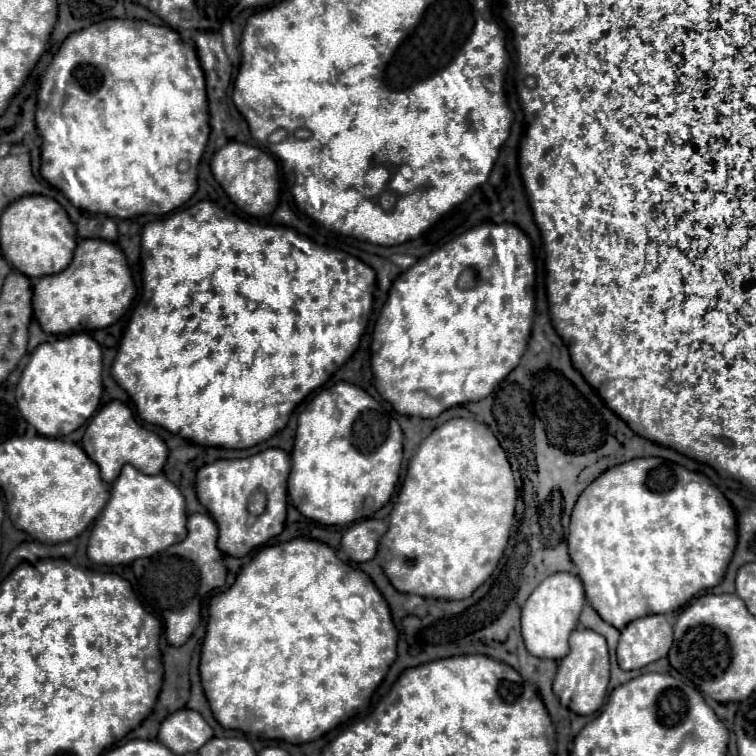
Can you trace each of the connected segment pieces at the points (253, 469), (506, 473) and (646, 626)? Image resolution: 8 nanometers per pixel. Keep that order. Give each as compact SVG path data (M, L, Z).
M269 448L239 460L215 460L199 468L195 480L197 498L217 522L219 548L223 554L241 558L255 546L281 534L285 524L289 470L289 454L281 448Z
M451 418L437 426L409 460L397 502L389 514L389 530L379 542L379 560L391 584L409 594L427 598L469 598L495 570L503 556L515 522L517 486L507 454L487 424L467 418Z
M643 616L621 630L617 662L623 670L639 670L665 658L673 642L673 616Z

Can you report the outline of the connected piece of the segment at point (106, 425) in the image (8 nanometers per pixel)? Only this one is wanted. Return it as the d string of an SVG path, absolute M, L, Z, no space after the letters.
M113 400L105 404L89 422L83 440L83 450L87 456L99 466L101 478L105 482L113 482L119 476L119 470L123 464L133 464L143 474L159 474L163 470L163 464L167 460L167 446L165 442L145 426L141 426L135 418L129 406L125 406L119 400Z

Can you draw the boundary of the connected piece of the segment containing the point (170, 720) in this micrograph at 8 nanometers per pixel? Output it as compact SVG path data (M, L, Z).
M187 708L169 714L159 728L159 742L163 742L175 754L197 752L211 738L213 730L203 716Z

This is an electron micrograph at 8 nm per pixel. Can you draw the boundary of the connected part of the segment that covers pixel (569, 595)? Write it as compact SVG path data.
M557 572L547 576L521 606L521 634L527 652L537 658L551 658L551 660L567 656L569 634L575 630L579 622L583 604L585 604L585 592L579 576L571 572Z

